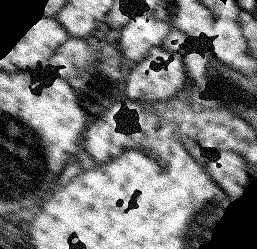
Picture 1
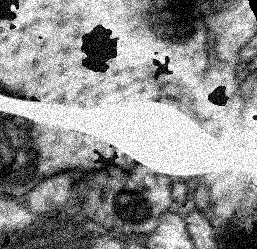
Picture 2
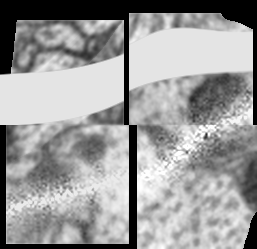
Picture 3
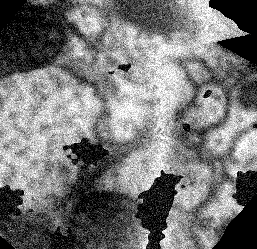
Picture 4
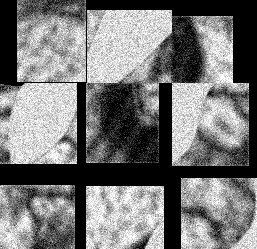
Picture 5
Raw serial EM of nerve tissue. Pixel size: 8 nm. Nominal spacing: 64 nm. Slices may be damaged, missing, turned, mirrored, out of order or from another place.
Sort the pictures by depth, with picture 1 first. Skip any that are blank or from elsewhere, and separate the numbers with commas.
1, 5, 4, 3, 2

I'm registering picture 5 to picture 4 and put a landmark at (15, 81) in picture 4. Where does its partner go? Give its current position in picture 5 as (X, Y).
(148, 223)

